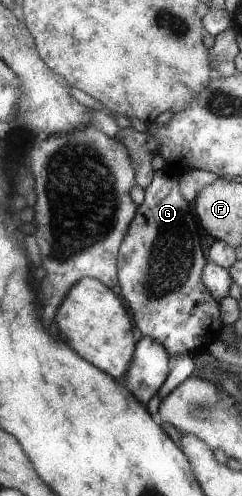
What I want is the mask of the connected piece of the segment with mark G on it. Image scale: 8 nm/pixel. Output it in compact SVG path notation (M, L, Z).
M170 170L155 171L144 193L145 200L120 247L118 294L132 313L141 334L160 341L168 349L173 361L177 355L187 352L194 355L204 344L219 340L225 325L221 321L219 300L213 297L203 281L204 269L209 262L201 247L204 230L197 220L193 203L185 197L179 174Z

